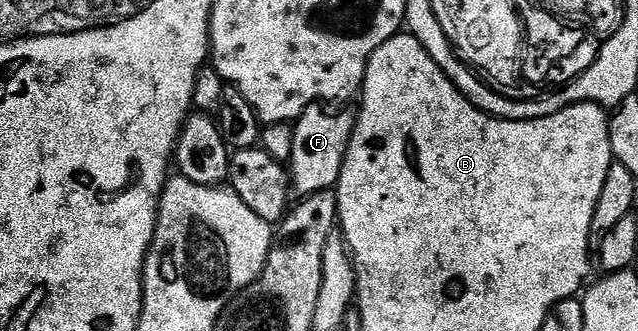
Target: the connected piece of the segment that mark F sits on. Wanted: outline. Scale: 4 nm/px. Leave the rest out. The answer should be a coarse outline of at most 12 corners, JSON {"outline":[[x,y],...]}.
{"outline":[[311,105],[293,125],[294,194],[333,189],[354,114]]}

